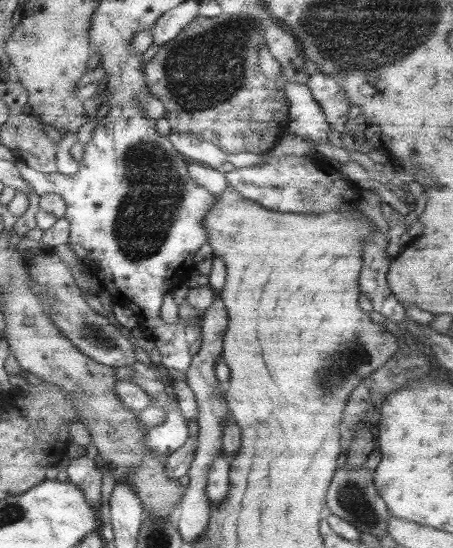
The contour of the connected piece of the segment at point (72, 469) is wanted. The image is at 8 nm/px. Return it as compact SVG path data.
M85 456L72 459L66 465L65 471L68 476L68 482L80 489L85 500L93 507L93 510L98 510L102 474L94 461Z

